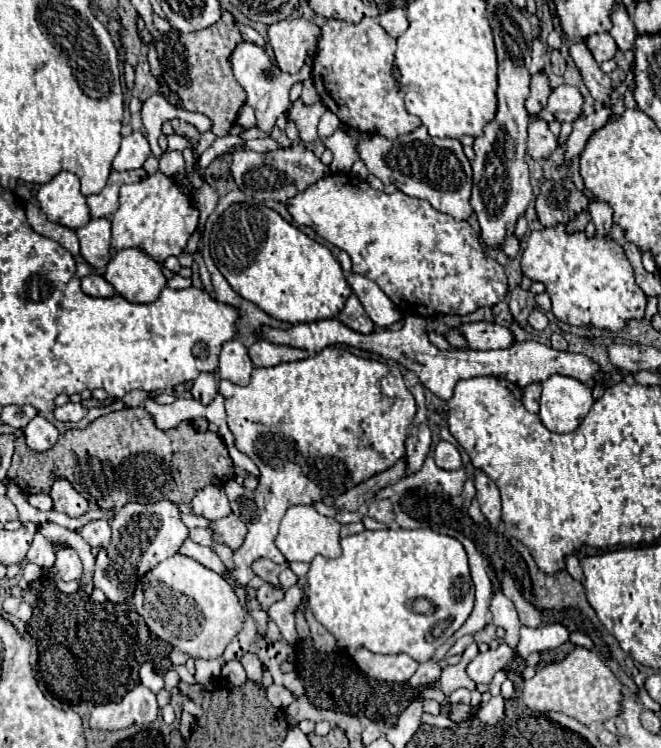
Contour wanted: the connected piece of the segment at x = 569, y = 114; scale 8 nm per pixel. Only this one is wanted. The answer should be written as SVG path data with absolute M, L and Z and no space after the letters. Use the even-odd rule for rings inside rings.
M569 84L557 86L549 96L547 110L559 122L571 122L573 124L583 114L583 94L579 92L579 88L569 86Z

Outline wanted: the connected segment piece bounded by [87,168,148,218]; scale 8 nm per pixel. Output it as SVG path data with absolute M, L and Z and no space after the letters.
M143 168L124 172L113 170L105 188L99 194L87 196L87 204L91 208L91 218L111 216L117 210L117 204L119 204L119 200L117 200L119 198L119 188L123 184L137 182L147 176L148 174Z

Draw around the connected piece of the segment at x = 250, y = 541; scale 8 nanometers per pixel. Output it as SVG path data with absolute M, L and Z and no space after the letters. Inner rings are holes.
M327 346L319 354L305 360L285 362L273 368L255 368L249 386L237 386L221 380L219 392L225 398L227 426L235 436L237 448L245 452L261 472L259 486L254 491L239 485L234 479L223 484L233 514L237 514L249 526L245 544L233 552L237 568L231 572L231 576L241 584L253 578L249 564L257 558L269 558L277 564L285 564L285 558L273 540L289 506L313 506L323 502L327 496L337 498L355 488L359 482L391 468L399 458L405 456L407 430L415 418L415 398L405 386L397 366L359 358L341 346Z

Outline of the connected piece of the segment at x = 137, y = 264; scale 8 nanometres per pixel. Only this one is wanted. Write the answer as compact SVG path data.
M135 248L119 250L115 258L111 258L105 270L105 280L117 294L133 304L149 304L157 300L167 282L161 274L161 266Z

